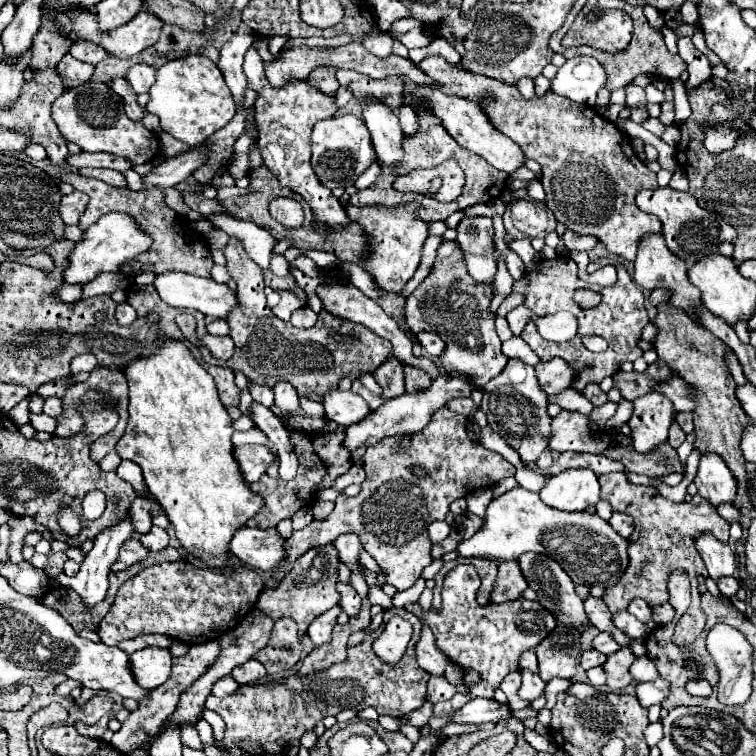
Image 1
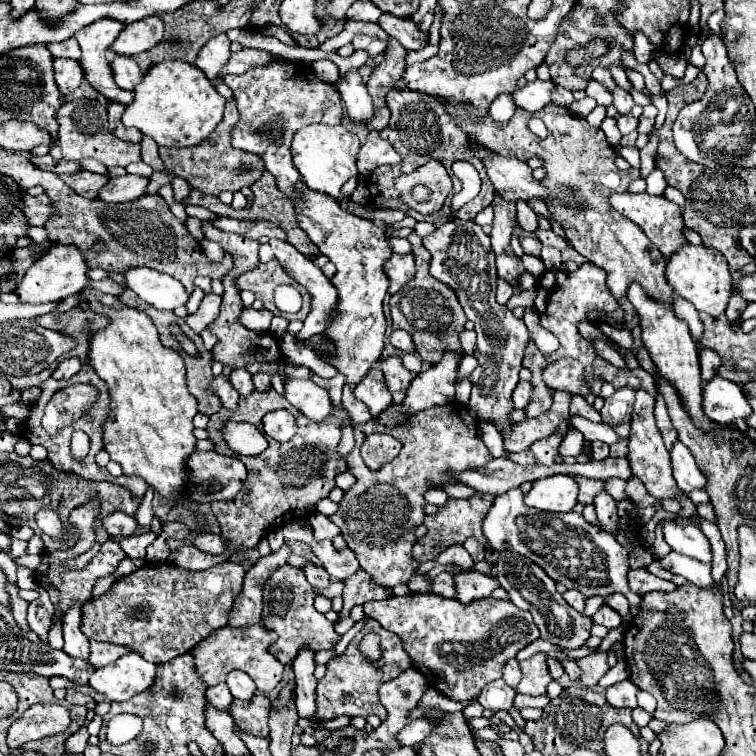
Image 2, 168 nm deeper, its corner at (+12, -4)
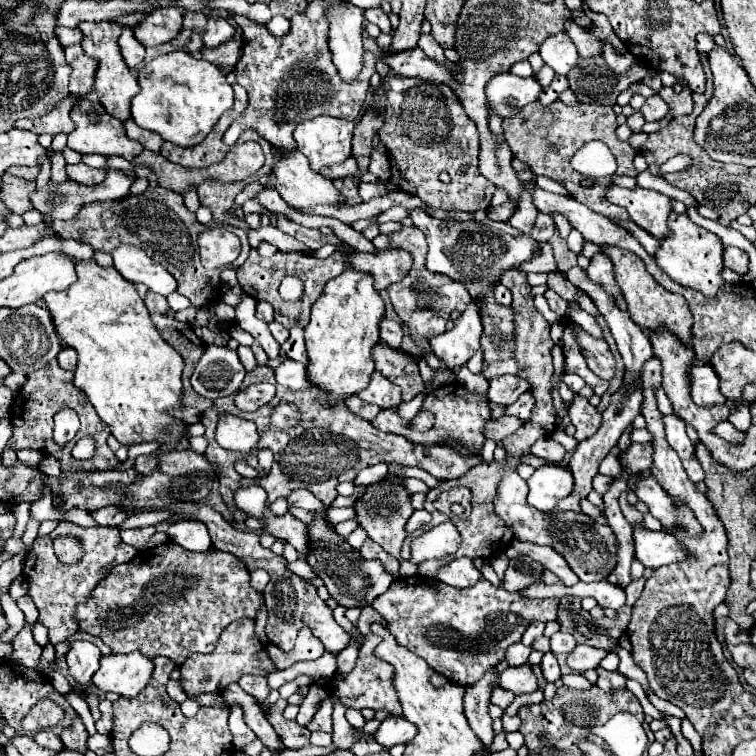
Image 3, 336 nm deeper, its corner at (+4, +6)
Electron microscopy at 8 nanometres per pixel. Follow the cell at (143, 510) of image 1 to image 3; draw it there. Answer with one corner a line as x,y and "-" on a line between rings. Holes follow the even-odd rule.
112,506
100,508
90,516
96,520
98,526
112,526
112,528
118,528
126,520
126,512
120,512
118,508
112,508

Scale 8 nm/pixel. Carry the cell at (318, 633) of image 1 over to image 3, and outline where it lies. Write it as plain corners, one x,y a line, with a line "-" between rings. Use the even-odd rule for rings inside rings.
330,698
320,704
316,716
314,716
312,722
308,724
308,730
310,730
310,732
322,730
322,732
332,734
332,702
330,702

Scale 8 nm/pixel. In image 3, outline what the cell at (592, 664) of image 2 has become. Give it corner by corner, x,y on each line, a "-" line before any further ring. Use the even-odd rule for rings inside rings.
578,644
578,646
568,654
566,664
568,664
568,668
574,670
574,672
584,672
584,670
596,668
604,656
606,656
604,650
596,650
596,648
592,648
592,646

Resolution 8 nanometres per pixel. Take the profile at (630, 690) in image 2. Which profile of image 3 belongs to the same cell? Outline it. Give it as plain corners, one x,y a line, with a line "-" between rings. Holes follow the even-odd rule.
596,668
598,670
598,680
596,680
596,686
604,692
610,692
610,690
616,690
616,688
624,688
626,686
626,676
622,676
620,672
608,672
604,668

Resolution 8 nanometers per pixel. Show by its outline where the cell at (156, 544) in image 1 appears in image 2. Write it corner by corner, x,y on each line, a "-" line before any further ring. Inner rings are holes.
142,532
142,534
134,534
126,540
120,542
122,550
126,552
128,558
144,558
146,556
146,546
152,544
156,540
154,532

